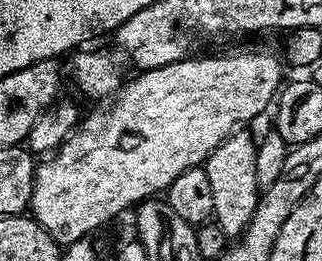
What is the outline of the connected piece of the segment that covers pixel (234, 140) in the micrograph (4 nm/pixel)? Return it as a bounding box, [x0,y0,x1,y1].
[205,130,261,238]

